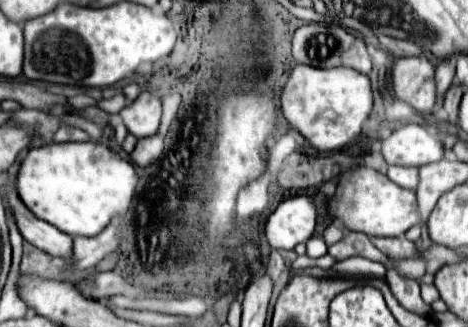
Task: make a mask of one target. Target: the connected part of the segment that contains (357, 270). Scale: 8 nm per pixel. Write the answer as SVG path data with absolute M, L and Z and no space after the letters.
M349 257L349 259L339 261L331 269L331 273L335 273L335 275L369 275L369 277L385 279L387 269L381 263L365 259L365 257Z

